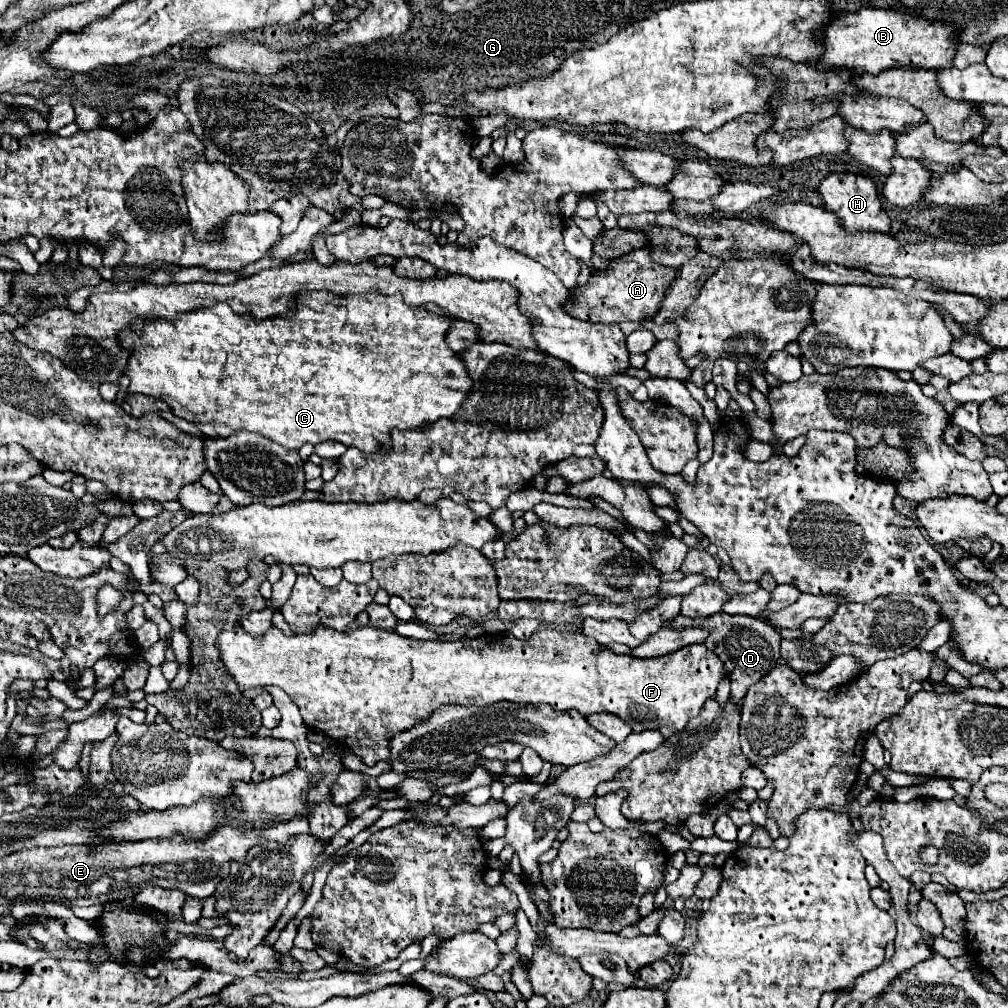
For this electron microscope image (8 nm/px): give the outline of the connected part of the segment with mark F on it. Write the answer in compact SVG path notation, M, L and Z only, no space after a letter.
M238 627L234 631L220 633L218 649L226 671L236 679L240 691L264 685L282 687L300 707L308 729L328 735L336 745L350 749L368 767L388 759L392 735L408 731L408 727L428 719L428 715L432 715L440 705L468 707L492 705L498 701L510 701L516 705L548 703L554 711L576 707L584 717L594 713L612 713L630 723L634 733L660 729L664 737L670 737L676 731L682 731L688 719L702 711L704 701L716 693L720 679L726 677L720 659L704 645L688 645L676 653L640 659L602 649L596 639L588 639L582 631L572 633L556 629L540 629L526 641L516 639L508 631L464 637L460 641L420 641L372 627L348 633L320 627L314 633L292 637L286 637L280 629L272 627L268 635L258 641Z

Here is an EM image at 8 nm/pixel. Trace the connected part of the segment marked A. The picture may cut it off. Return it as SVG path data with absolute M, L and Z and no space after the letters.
M636 249L620 259L614 259L608 269L592 271L588 285L574 287L574 301L566 305L566 311L582 321L592 323L622 323L622 321L646 321L652 319L660 309L666 293L670 291L672 281L676 279L676 269L652 263L652 257L646 249Z

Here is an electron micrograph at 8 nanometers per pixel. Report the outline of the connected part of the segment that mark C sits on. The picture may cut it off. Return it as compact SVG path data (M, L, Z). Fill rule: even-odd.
M308 291L308 293L298 295L298 311L290 311L282 317L272 317L266 321L256 321L250 315L236 315L230 311L228 305L216 303L210 309L184 313L174 323L168 323L162 319L148 321L144 325L142 335L124 331L122 347L134 351L128 361L128 369L126 369L126 377L130 377L130 381L132 381L128 391L166 401L176 417L186 419L188 423L196 425L202 431L202 435L208 439L228 437L228 435L244 429L244 431L260 433L288 449L300 449L304 443L318 445L322 441L338 441L338 443L344 443L346 447L356 447L364 453L376 453L378 449L388 451L392 429L400 429L400 431L424 429L426 425L430 425L442 417L452 419L456 415L456 411L462 407L462 403L466 401L468 393L472 391L472 379L470 379L460 355L456 351L452 351L446 343L446 333L450 329L450 323L452 323L452 317L430 313L424 307L406 305L402 295L386 297L386 295L368 293L368 295L338 297L328 291Z

